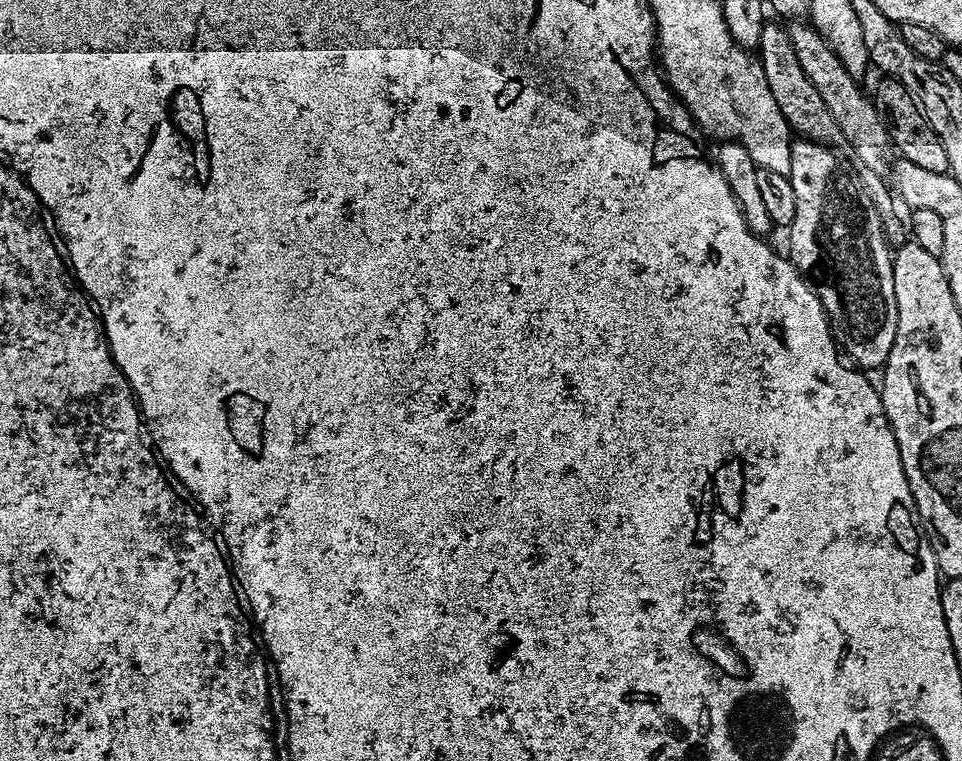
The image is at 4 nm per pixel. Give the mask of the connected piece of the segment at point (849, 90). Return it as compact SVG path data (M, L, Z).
M792 22L787 25L788 37L794 46L794 54L798 54L798 62L802 65L802 70L806 70L806 78L810 78L810 82L814 82L814 90L818 90L818 94L822 94L826 106L830 106L830 114L834 114L834 122L838 122L838 130L842 130L842 134L846 138L850 152L853 152L859 164L866 166L870 170L874 170L874 174L883 177L889 171L890 159L888 160L888 152L890 153L890 141L888 139L888 127L884 125L884 119L880 116L880 111L875 103L859 88L857 79L848 73L846 66L842 66L842 62L838 58L838 54L834 54L834 50L820 37L819 32L808 22Z

